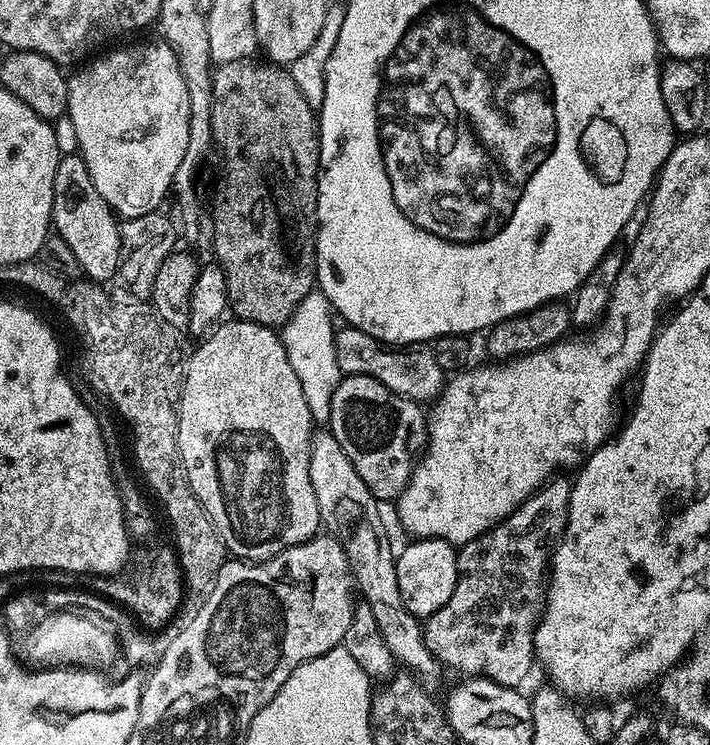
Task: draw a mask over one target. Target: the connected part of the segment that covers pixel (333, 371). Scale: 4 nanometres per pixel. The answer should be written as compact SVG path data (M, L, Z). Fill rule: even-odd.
M313 290L302 298L302 302L294 310L288 323L283 325L282 339L284 349L290 358L290 366L294 366L294 374L298 374L298 382L302 382L302 394L306 394L306 406L310 406L313 421L327 421L332 405L334 390L340 385L342 373L336 357L337 329L332 328L334 309L324 293Z

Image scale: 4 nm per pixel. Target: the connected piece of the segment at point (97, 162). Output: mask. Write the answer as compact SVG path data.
M165 42L136 44L103 56L96 58L101 60L88 62L93 64L85 63L81 72L68 76L66 120L72 123L79 155L86 162L98 194L121 217L141 216L157 211L160 203L169 199L174 170L178 170L190 142L190 96L174 50Z

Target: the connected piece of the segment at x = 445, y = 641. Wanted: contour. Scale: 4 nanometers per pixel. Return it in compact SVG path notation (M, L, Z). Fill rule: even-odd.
M557 475L555 478L549 480L548 483L541 484L540 487L537 488L524 503L517 506L505 520L500 521L500 523L493 526L489 532L483 532L478 538L474 538L470 543L463 545L463 547L459 549L459 559L461 561L476 560L476 569L474 569L473 572L466 573L465 576L463 573L456 581L454 594L450 594L450 602L446 606L442 606L442 610L438 610L433 616L427 617L426 643L433 657L436 657L439 661L441 659L444 663L449 664L450 667L457 668L460 672L480 672L476 674L483 674L487 679L497 682L507 681L509 679L507 677L508 672L514 671L515 668L519 666L520 647L524 647L526 650L532 648L532 635L536 633L536 627L540 625L540 617L543 616L549 604L550 544L548 548L548 539L550 539L551 536L556 536L555 538L563 537L564 528L568 525L568 511L570 510L573 481L569 479L569 477L567 480L564 476L567 475Z

